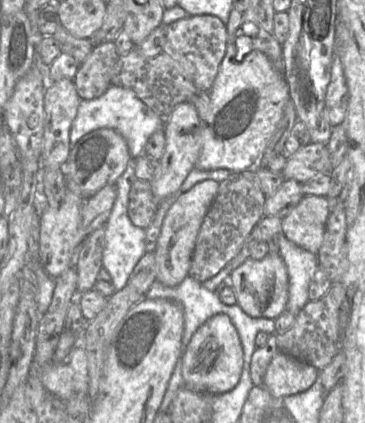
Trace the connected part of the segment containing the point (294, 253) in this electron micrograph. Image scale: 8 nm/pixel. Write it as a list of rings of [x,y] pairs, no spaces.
[[[284,234],[279,235],[279,247],[289,281],[286,311],[298,315],[309,302],[309,286],[319,266],[318,256],[297,246]]]

